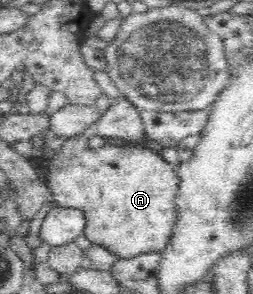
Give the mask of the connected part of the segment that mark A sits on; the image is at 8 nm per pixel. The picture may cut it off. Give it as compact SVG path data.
M75 137L65 139L61 149L51 153L49 160L46 182L51 198L60 207L75 207L84 211L87 219L84 233L92 244L104 246L124 258L139 253L159 252L165 246L175 220L174 196L179 177L177 170L164 159L161 152L144 145L129 145L126 141L120 145L107 142L90 148Z

